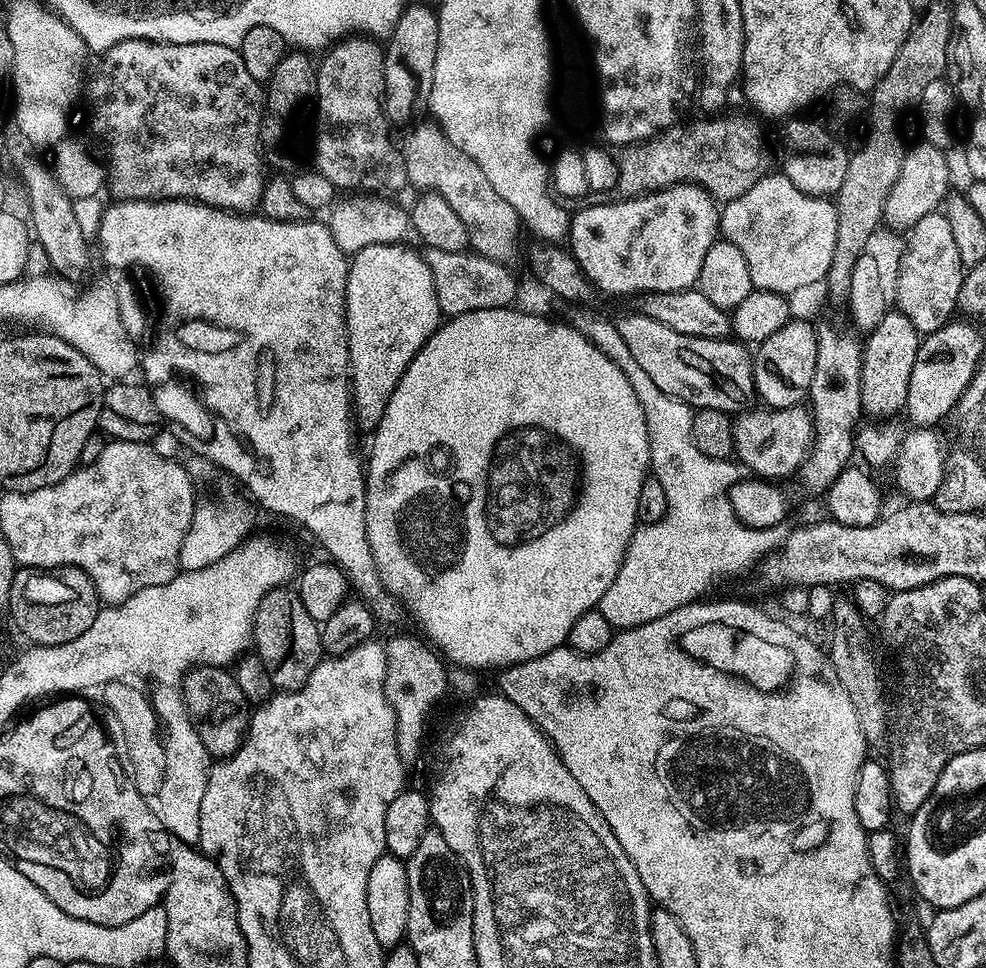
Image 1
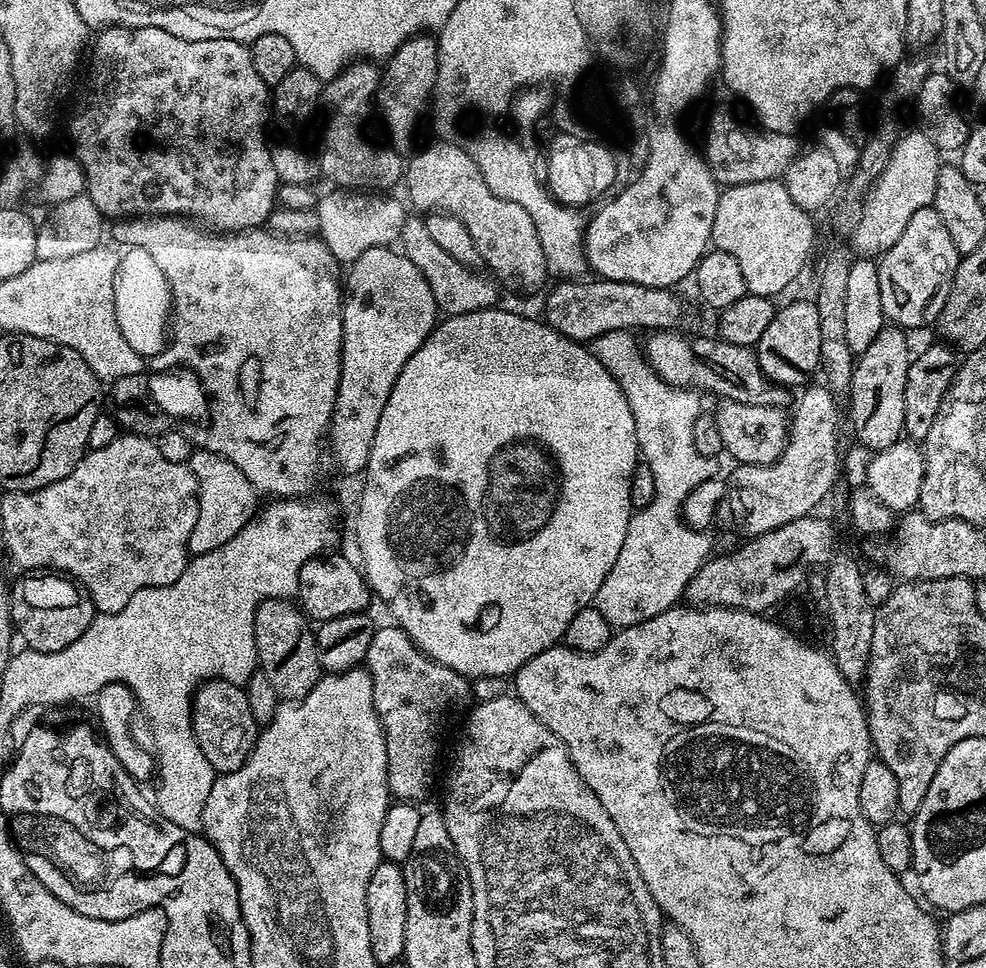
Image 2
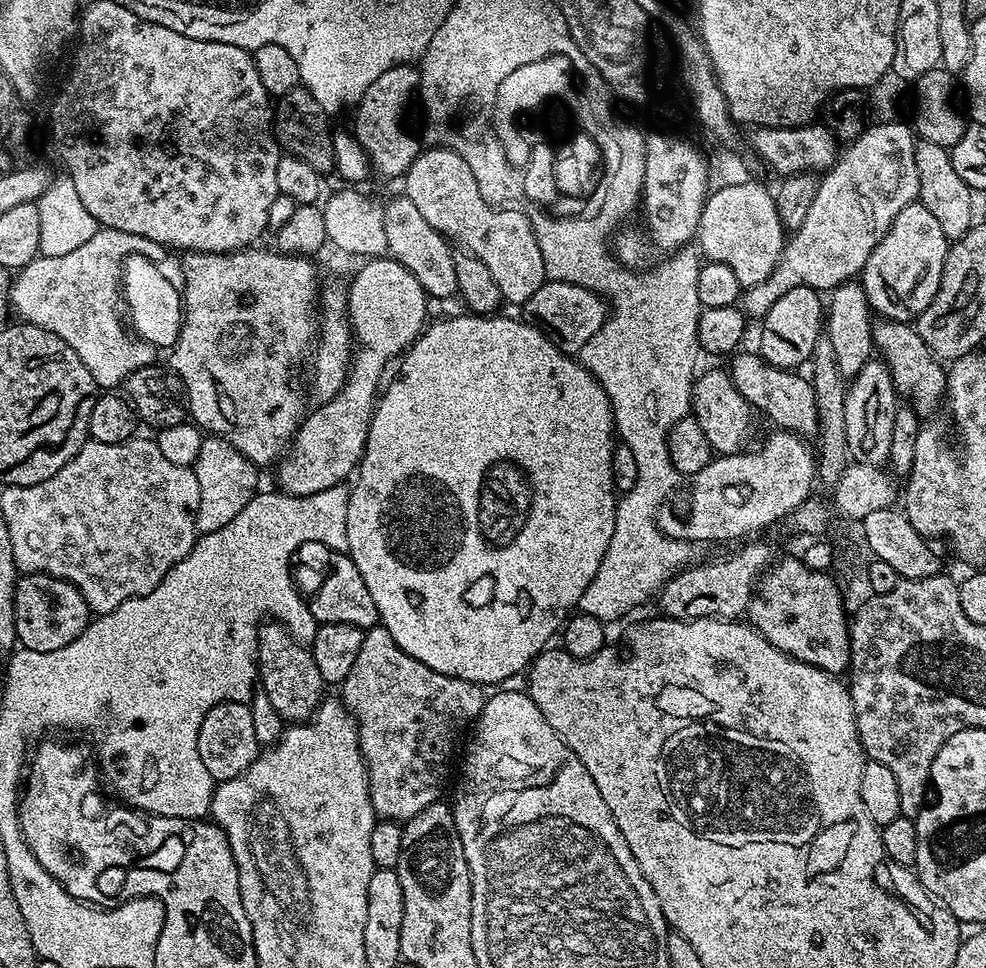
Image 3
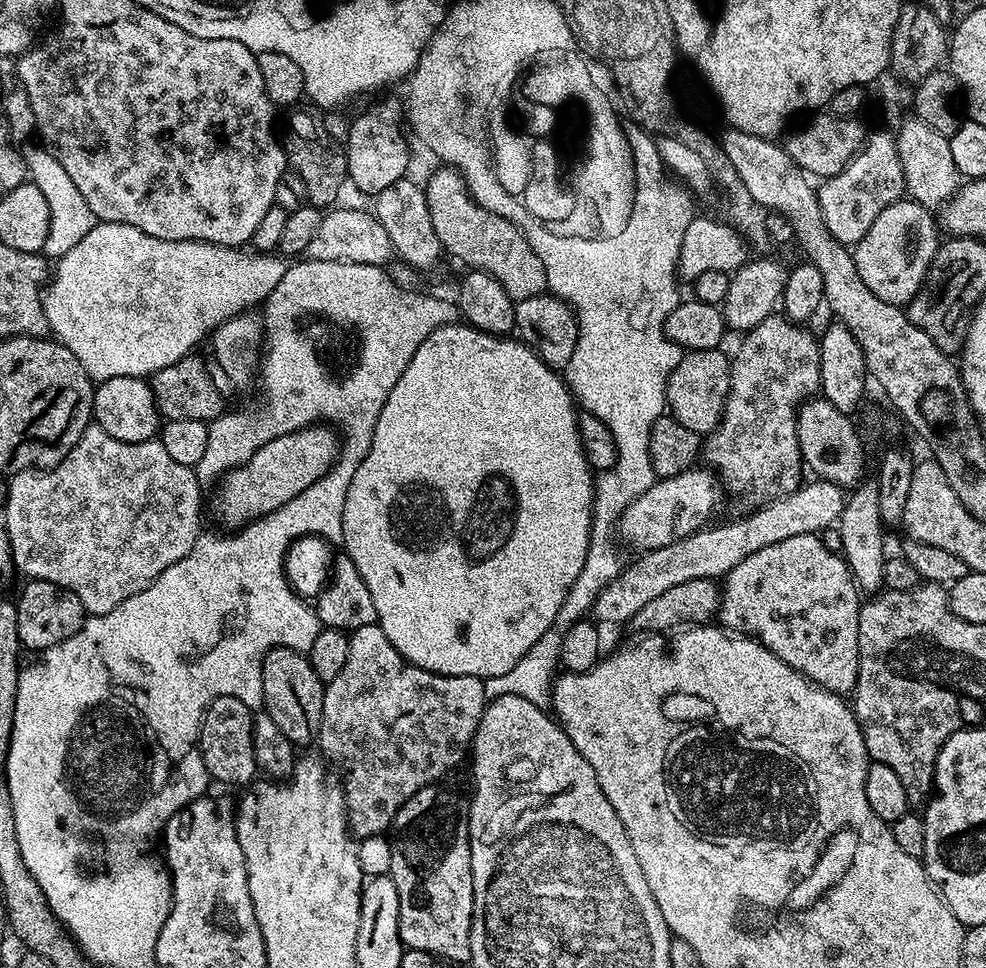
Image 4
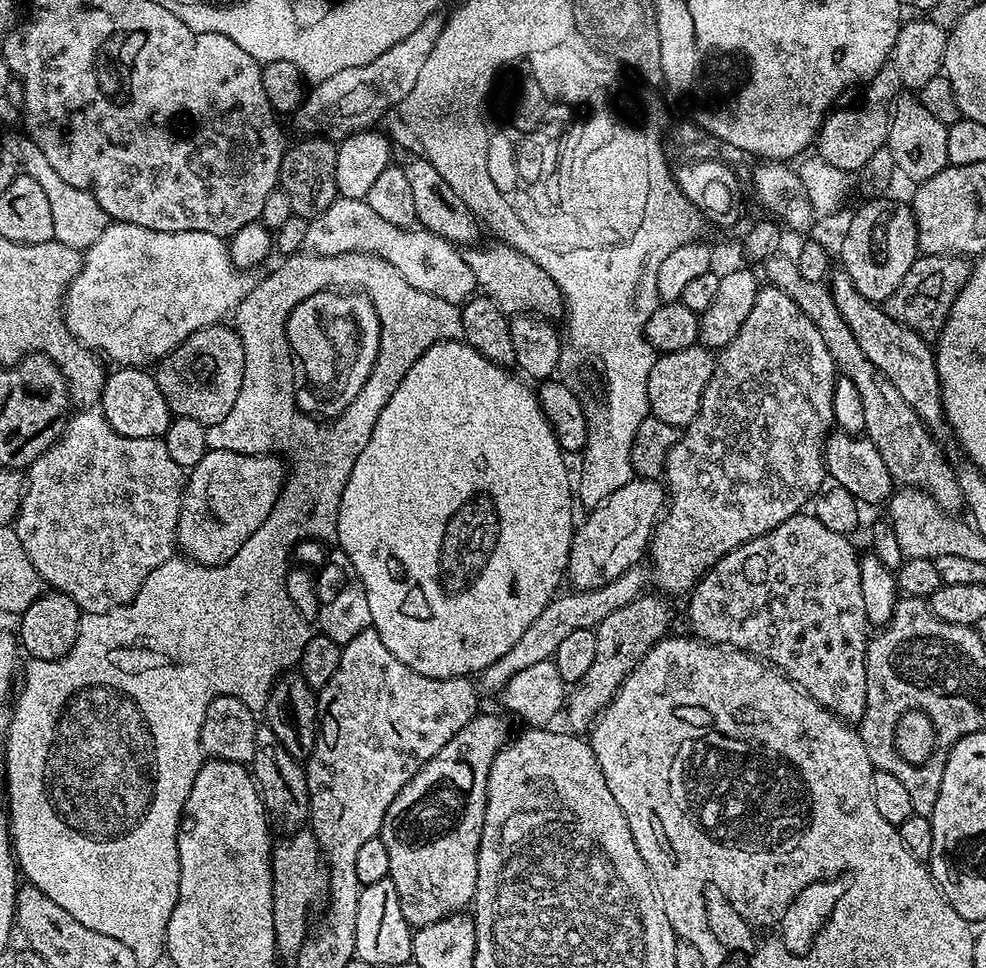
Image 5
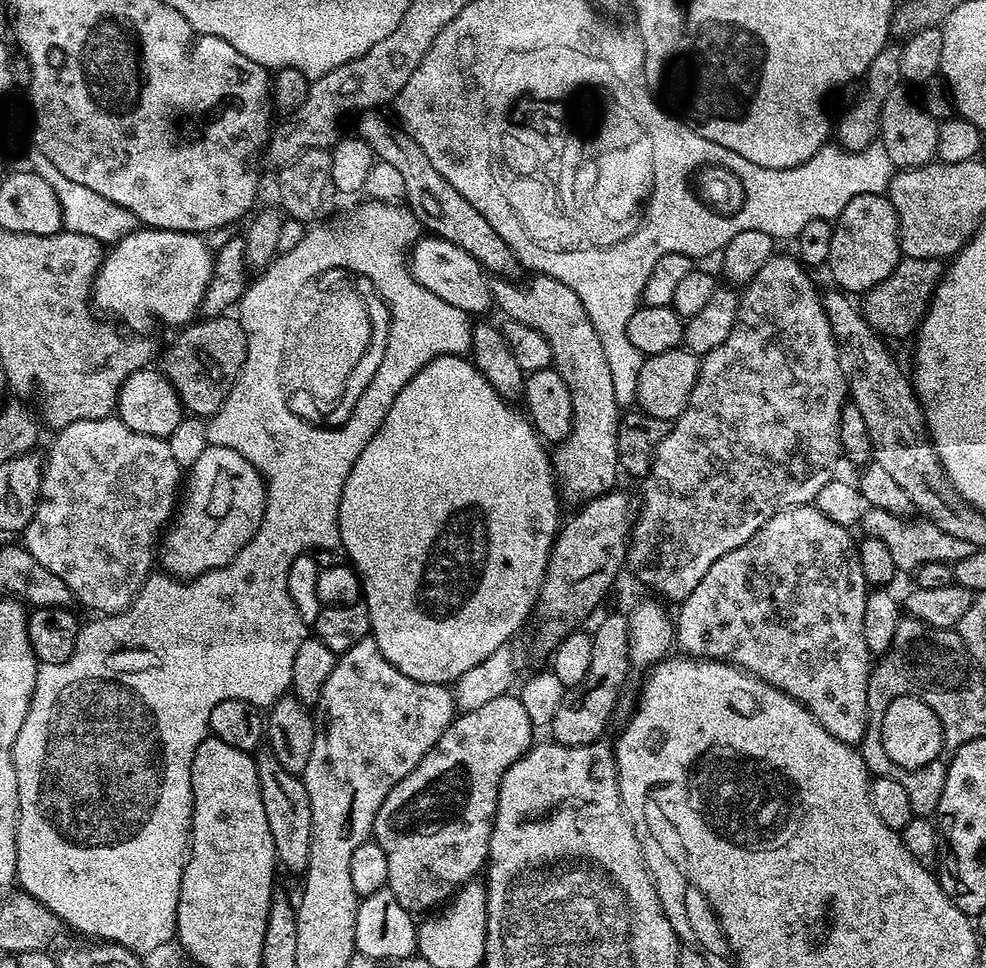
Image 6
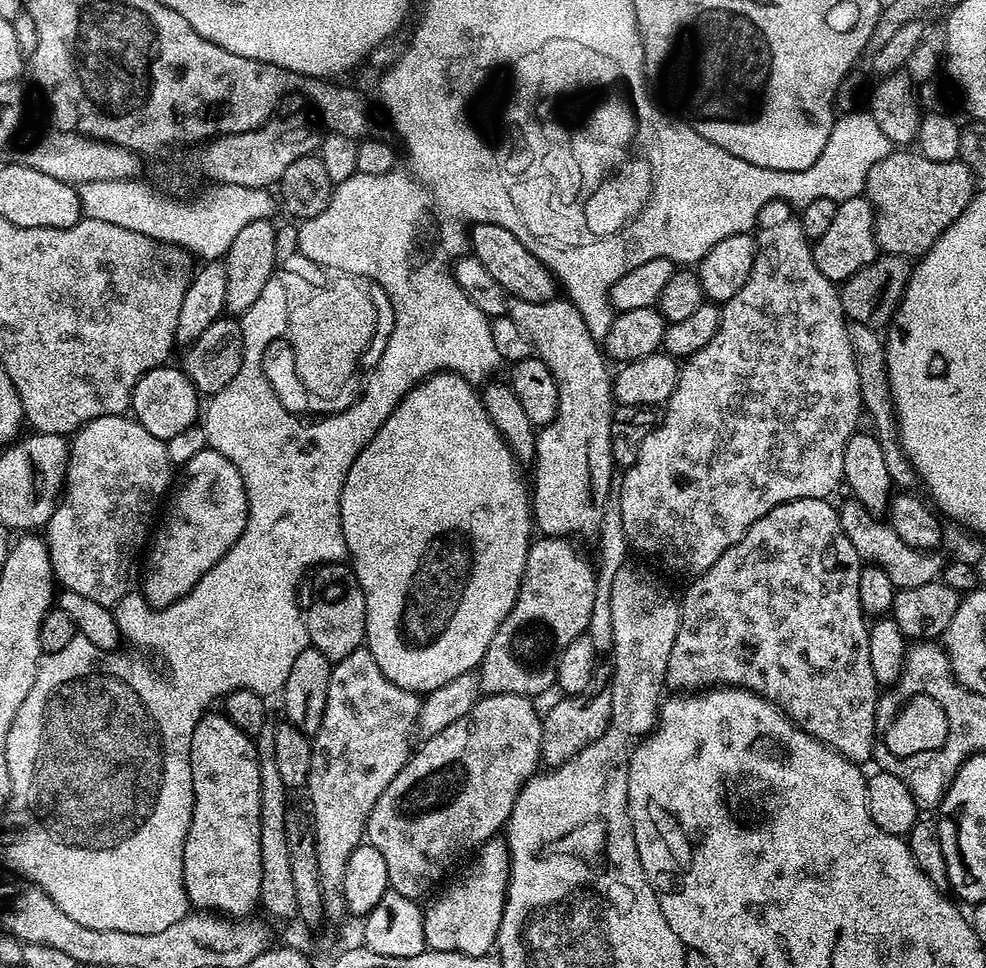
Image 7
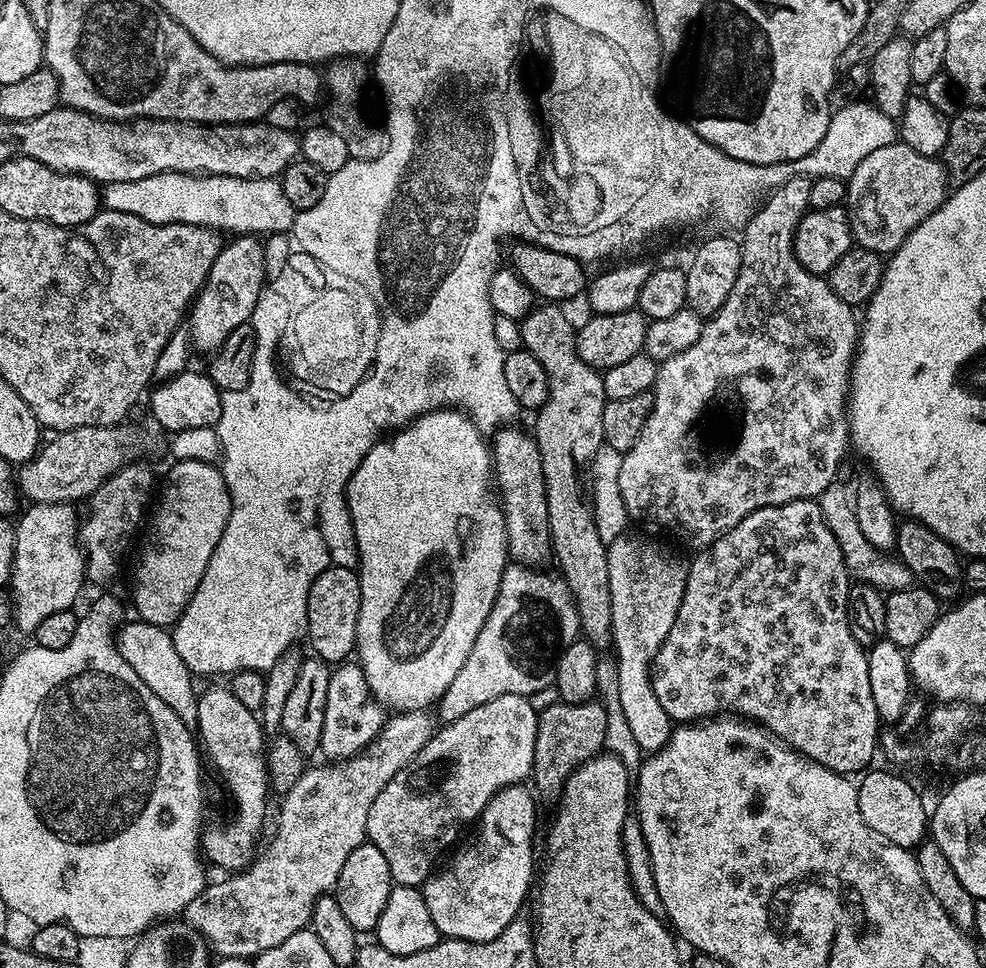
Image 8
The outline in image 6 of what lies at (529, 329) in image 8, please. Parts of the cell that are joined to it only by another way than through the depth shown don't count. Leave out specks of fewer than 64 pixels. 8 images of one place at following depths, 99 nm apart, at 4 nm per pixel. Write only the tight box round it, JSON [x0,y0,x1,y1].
[492,274,622,502]

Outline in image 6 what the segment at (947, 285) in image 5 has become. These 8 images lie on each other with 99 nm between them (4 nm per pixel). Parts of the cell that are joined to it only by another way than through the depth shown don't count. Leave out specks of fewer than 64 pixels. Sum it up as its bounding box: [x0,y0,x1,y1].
[862,256,945,337]

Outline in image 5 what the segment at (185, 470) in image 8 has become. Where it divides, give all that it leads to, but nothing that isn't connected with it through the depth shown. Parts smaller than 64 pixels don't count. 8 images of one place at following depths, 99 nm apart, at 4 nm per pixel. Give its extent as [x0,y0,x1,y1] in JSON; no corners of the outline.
[176,450,285,568]

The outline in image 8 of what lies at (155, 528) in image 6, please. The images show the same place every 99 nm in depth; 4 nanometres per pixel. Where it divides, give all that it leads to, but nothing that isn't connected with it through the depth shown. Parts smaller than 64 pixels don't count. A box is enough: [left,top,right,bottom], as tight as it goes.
[78,462,152,584]

